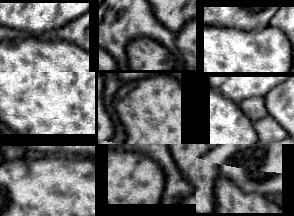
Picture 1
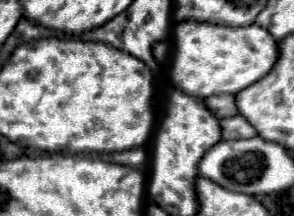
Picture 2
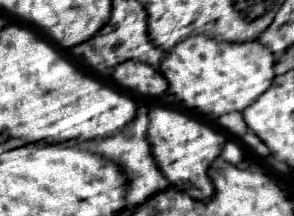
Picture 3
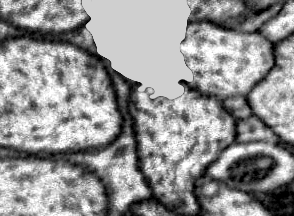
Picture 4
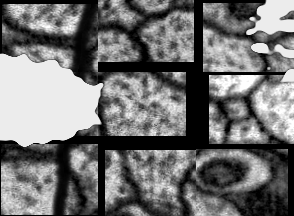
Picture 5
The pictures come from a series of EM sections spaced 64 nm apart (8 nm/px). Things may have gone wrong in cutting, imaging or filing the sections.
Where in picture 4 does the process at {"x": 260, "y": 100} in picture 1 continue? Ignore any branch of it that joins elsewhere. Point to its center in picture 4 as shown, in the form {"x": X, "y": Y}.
{"x": 240, "y": 108}

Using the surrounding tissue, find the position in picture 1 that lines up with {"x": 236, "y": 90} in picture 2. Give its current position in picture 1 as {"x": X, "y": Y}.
{"x": 258, "y": 93}

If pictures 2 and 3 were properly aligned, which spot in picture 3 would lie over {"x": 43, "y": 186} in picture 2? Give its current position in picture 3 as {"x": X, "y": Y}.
{"x": 31, "y": 173}

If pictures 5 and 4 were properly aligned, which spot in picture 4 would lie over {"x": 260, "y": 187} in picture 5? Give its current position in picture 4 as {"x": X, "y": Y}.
{"x": 277, "y": 183}

